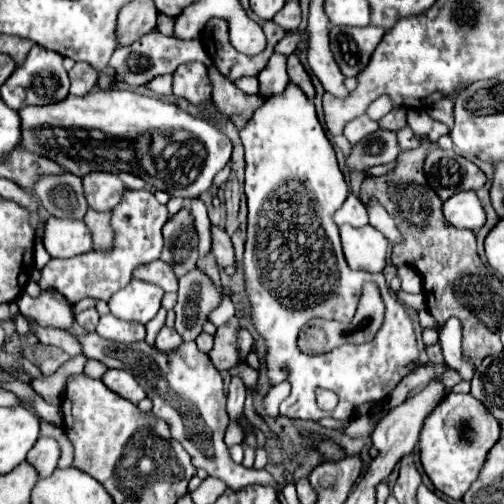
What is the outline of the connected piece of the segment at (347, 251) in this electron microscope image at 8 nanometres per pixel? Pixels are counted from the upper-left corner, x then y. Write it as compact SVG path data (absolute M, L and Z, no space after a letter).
M342 225L340 237L344 247L344 257L352 269L380 273L386 267L388 239L372 225L360 229L352 225Z

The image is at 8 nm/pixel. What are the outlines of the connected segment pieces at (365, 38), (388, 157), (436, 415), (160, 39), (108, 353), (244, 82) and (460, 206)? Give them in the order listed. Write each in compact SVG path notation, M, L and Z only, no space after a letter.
M332 27L330 49L344 77L356 77L366 69L374 49L384 37L382 27Z
M378 129L366 135L362 141L352 145L350 155L346 157L346 165L352 171L364 171L366 167L384 165L398 157L398 141L396 133L388 129Z
M448 393L440 405L426 417L420 431L420 461L438 491L452 499L462 499L478 479L490 449L500 439L500 423L470 393Z
M152 31L152 33L142 35L132 45L116 49L112 59L110 59L110 65L116 69L116 75L118 75L120 81L124 81L124 83L128 83L132 87L138 87L138 85L146 85L156 75L174 73L178 65L188 63L188 61L202 61L202 63L210 61L210 57L202 49L200 41L196 41L196 39L182 41L182 39L176 39L176 37L166 37L160 31Z
M96 331L78 335L76 341L82 345L82 353L88 359L96 359L106 367L122 367L138 379L138 383L144 387L144 391L154 403L152 411L170 425L172 437L176 437L184 445L196 467L208 471L210 477L224 481L226 487L232 491L254 484L272 485L278 492L282 491L282 487L265 469L246 469L244 465L236 465L230 459L228 447L224 443L224 431L230 423L226 415L224 381L220 371L212 365L210 357L206 353L200 353L194 341L184 341L182 345L170 351L158 351L146 341L110 341L100 337Z
M244 77L244 79L236 81L236 85L238 85L244 93L248 93L248 95L256 95L256 93L258 93L258 79L256 79L256 77Z
M460 191L452 195L444 203L444 215L452 225L470 231L478 231L486 223L486 213L480 205L476 191Z

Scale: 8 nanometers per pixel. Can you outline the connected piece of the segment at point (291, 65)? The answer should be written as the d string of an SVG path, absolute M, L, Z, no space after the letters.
M290 55L290 57L288 57L288 77L290 77L290 81L292 81L294 85L298 85L298 87L304 91L304 95L306 95L308 99L314 99L312 81L310 81L306 69L302 67L302 63L298 61L296 55Z

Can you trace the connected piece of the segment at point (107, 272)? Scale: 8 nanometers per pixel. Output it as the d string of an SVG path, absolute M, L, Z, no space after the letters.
M126 191L122 203L112 211L112 227L116 233L116 245L110 251L90 251L72 259L50 259L42 269L40 287L56 289L68 303L78 303L84 297L108 301L118 289L126 287L136 267L156 261L162 253L162 225L168 221L166 205L160 205L152 191Z

